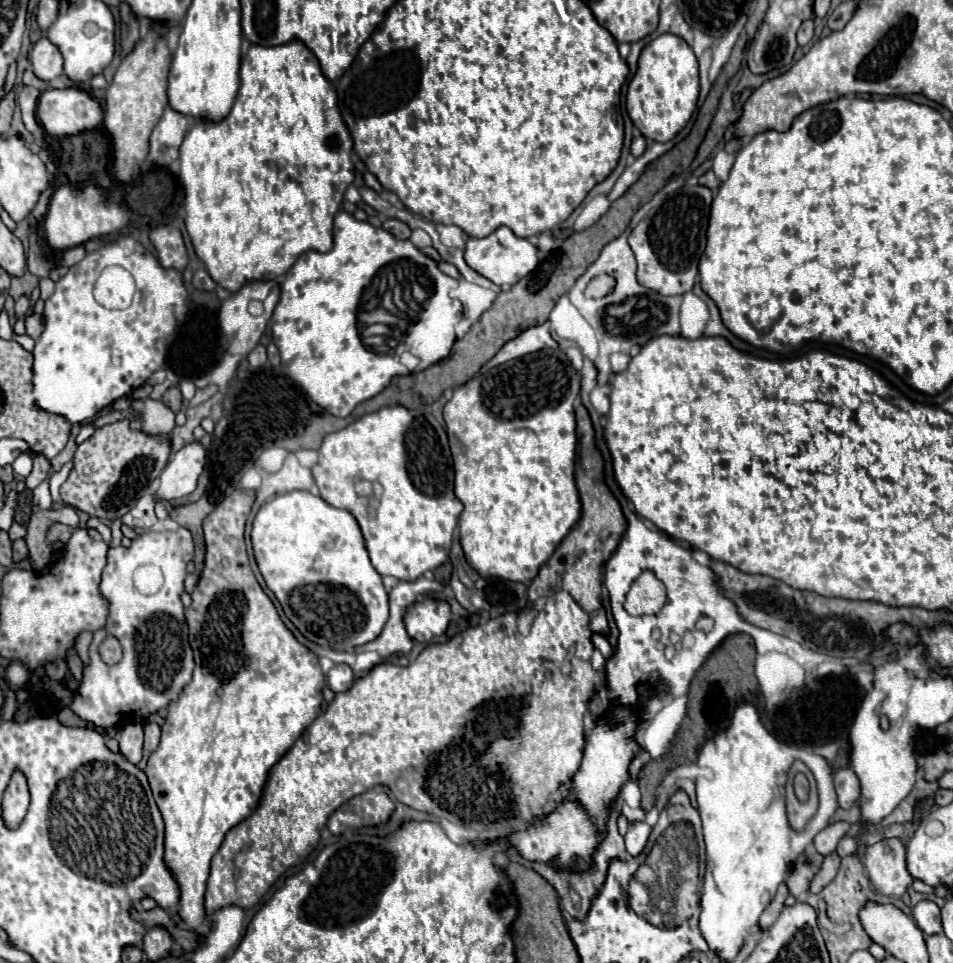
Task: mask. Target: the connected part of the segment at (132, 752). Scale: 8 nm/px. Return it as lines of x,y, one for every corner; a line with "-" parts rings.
138,722
126,724
124,730
120,732
120,752
132,764
138,764
142,758
142,738
144,738
144,732
142,732
142,724

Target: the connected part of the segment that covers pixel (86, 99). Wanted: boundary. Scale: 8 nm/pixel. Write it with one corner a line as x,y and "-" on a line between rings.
50,88
40,94
36,116
50,136
74,136
100,126
102,108
80,88

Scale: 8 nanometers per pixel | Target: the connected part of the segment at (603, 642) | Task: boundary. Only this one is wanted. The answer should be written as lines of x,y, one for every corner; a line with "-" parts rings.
596,632
596,634
592,634
592,644
594,644
594,648
596,648
596,650
600,650
600,652
602,652
602,656
604,656
604,658
608,658
608,656
612,654
612,646
610,646
610,644
608,644
608,640
606,640
604,636
600,636
598,632

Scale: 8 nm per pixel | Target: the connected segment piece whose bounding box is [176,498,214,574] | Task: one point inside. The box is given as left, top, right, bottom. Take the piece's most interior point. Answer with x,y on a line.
191,516

